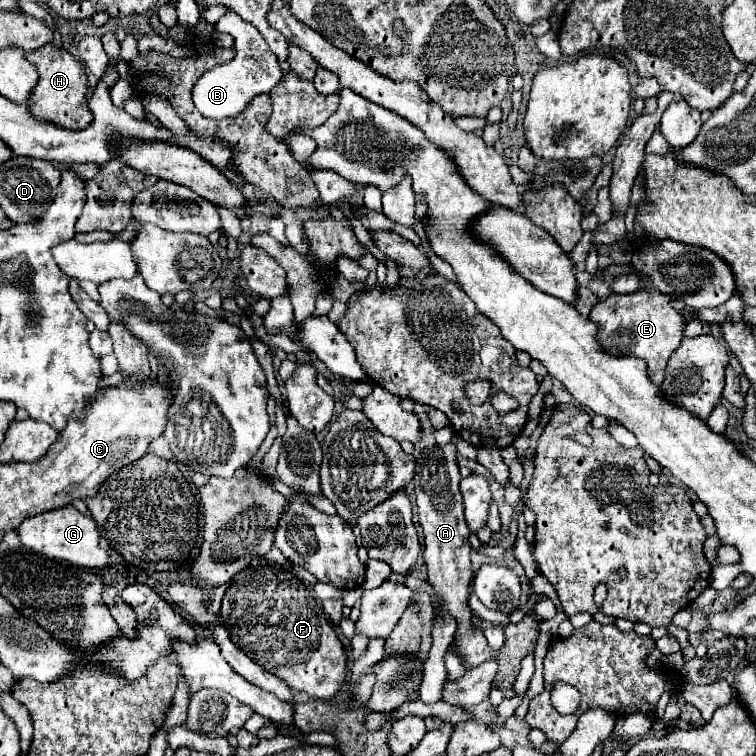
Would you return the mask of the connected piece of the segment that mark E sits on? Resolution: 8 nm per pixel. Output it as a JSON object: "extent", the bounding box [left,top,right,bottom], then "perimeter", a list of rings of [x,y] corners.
{"extent":[589,290,685,374],"perimeter":[[[647,290],[607,296],[593,306],[589,320],[599,326],[597,342],[605,348],[605,352],[615,356],[637,356],[647,362],[649,374],[655,374],[667,366],[669,356],[681,344],[685,324],[685,318],[671,306],[669,296]]]}

